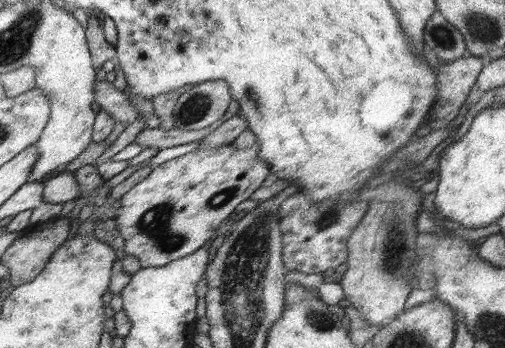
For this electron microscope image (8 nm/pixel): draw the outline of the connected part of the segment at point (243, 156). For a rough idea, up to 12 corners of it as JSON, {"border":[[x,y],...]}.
{"border":[[260,145],[162,163],[119,201],[127,255],[165,267],[272,177]]}

